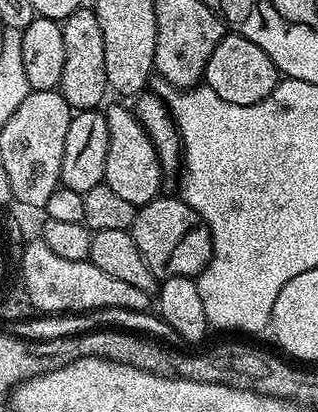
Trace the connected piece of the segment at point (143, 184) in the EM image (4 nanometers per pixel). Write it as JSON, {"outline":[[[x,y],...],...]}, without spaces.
{"outline":[[[123,105],[106,106],[107,122],[109,123],[109,155],[105,155],[104,182],[113,187],[113,192],[122,195],[126,201],[136,207],[149,203],[160,196],[165,170],[159,162],[157,151],[151,142],[147,129],[135,117],[134,108]]]}

